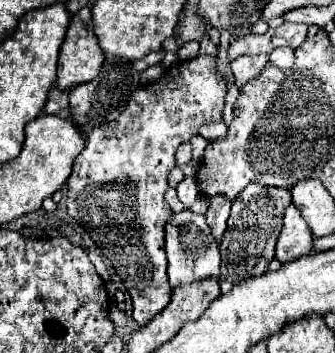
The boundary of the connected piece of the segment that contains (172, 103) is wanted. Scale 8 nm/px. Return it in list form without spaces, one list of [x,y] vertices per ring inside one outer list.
[[[196,56],[196,58],[186,60],[186,62],[176,62],[172,68],[166,70],[166,74],[164,74],[158,82],[154,82],[154,84],[144,86],[142,90],[138,90],[138,92],[132,96],[132,100],[128,102],[126,110],[124,110],[114,122],[106,122],[106,124],[94,128],[94,130],[88,134],[86,148],[76,156],[76,160],[74,160],[74,170],[72,170],[70,178],[68,178],[68,198],[66,198],[68,214],[70,214],[74,220],[78,220],[78,222],[82,224],[82,228],[84,228],[84,230],[90,234],[90,238],[98,244],[98,248],[102,250],[102,254],[104,254],[104,256],[112,262],[112,266],[116,268],[116,272],[118,272],[118,276],[122,278],[126,290],[130,292],[130,298],[132,298],[132,318],[136,320],[138,326],[144,326],[146,322],[150,322],[150,318],[154,318],[158,312],[162,312],[162,308],[168,306],[170,296],[172,296],[172,288],[170,288],[168,276],[166,276],[166,252],[164,252],[164,242],[162,242],[162,238],[164,238],[164,224],[170,220],[170,214],[172,214],[168,202],[164,200],[164,192],[168,190],[166,178],[168,178],[170,170],[176,166],[174,154],[176,154],[178,146],[180,146],[182,142],[188,142],[194,134],[198,134],[198,128],[202,126],[202,122],[220,120],[220,116],[222,116],[224,96],[226,96],[226,84],[220,80],[220,76],[218,76],[218,72],[216,72],[214,66],[216,66],[216,58],[210,58],[210,56]]]

